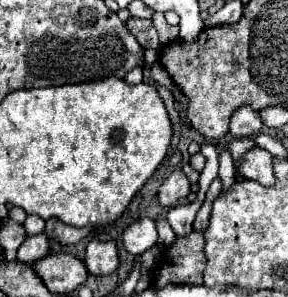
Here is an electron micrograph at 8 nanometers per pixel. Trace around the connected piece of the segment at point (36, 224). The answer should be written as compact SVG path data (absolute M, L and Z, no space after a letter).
M28 215L26 223L24 223L24 229L26 229L26 233L28 233L28 235L44 233L44 227L46 227L46 223L44 223L44 219L42 219L42 217L38 217L38 215Z

